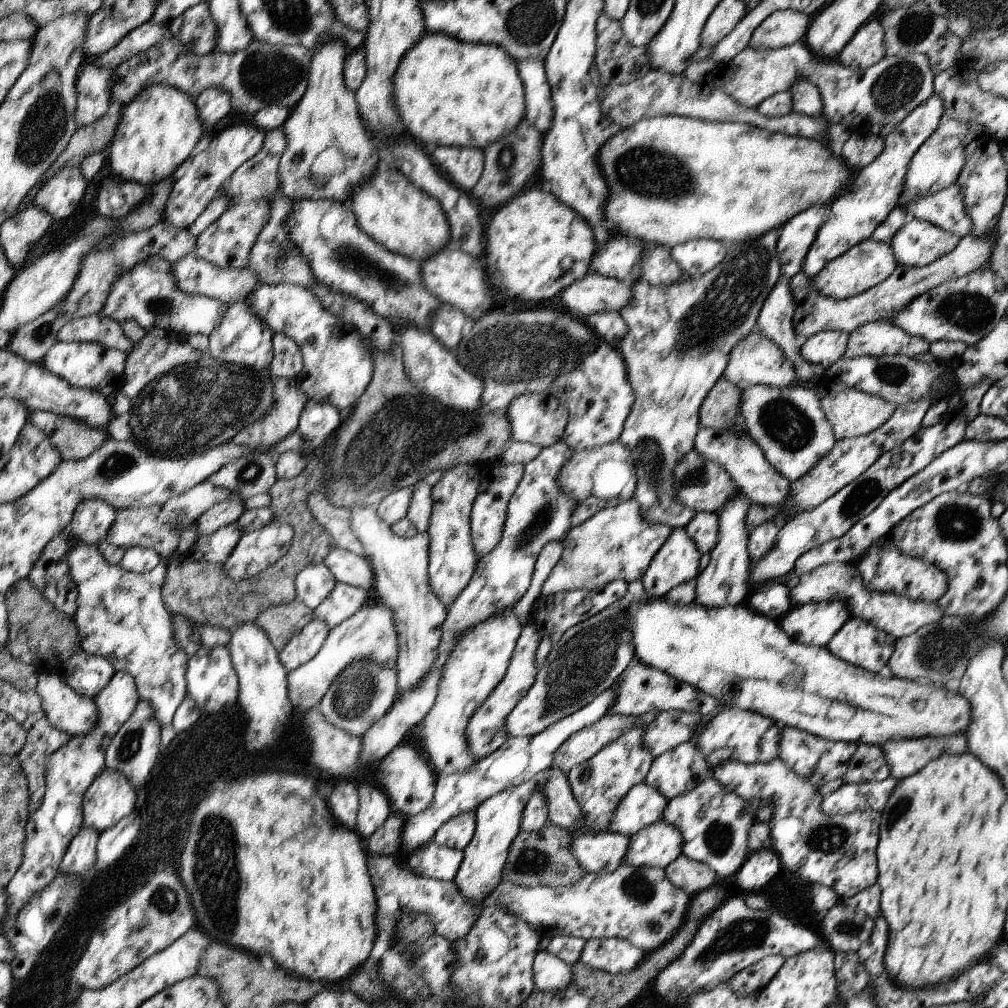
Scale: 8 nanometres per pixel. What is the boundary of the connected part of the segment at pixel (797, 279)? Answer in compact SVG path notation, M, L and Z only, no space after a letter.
M989 231L981 237L975 237L970 232L959 240L958 246L954 250L936 259L933 263L923 267L897 264L897 267L884 282L864 291L862 294L844 300L836 300L815 291L807 296L807 287L812 285L812 279L806 276L803 271L800 271L789 280L790 290L797 301L792 317L794 330L799 336L808 338L820 331L833 330L851 333L863 324L889 320L928 290L932 290L932 288L948 282L950 279L960 278L980 270L983 264L990 260L996 240L996 231Z

